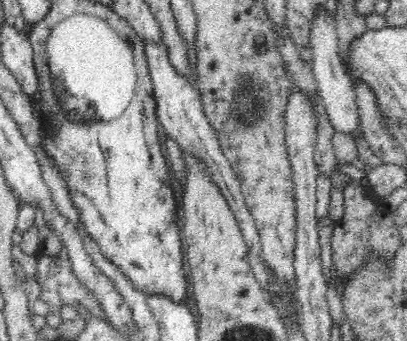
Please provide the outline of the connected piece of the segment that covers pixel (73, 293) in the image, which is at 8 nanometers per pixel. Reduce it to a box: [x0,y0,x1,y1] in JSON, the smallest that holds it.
[36,246,107,321]

